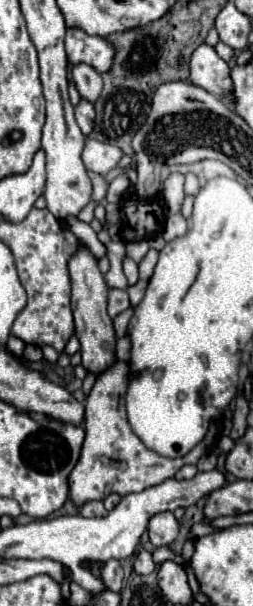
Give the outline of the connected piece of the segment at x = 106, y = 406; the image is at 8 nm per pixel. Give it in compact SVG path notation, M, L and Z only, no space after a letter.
M116 362L112 368L108 368L96 378L92 392L86 398L86 418L84 418L86 440L82 446L80 460L70 474L70 498L78 506L82 506L88 500L104 500L110 492L126 496L130 492L142 492L150 486L162 484L164 480L172 478L184 464L196 464L204 452L212 450L212 446L220 436L218 424L212 424L206 434L206 440L202 440L186 456L182 458L158 456L156 452L148 450L142 444L142 440L132 432L128 424L124 408L126 388L128 388L128 364Z

